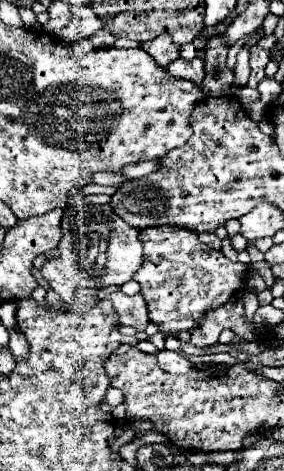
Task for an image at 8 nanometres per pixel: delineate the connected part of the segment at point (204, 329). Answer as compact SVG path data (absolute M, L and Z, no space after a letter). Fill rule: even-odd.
M236 296L230 302L218 306L216 310L208 310L208 314L204 314L204 318L200 318L200 326L196 326L196 330L192 330L190 342L198 348L212 346L218 342L218 336L224 328L232 328L236 332L236 336L240 336L244 340L254 340L260 326L246 322L242 300L240 300L240 296Z

